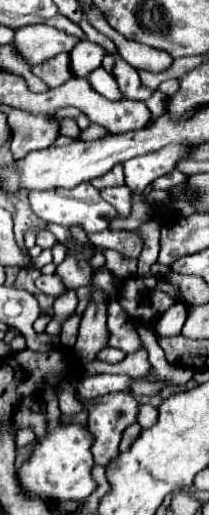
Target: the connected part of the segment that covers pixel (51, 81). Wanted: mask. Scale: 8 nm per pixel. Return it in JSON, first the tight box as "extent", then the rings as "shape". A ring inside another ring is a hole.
{"extent":[31,54,73,88],"shape":[[[57,54],[37,66],[31,68],[35,76],[39,76],[49,88],[61,86],[65,80],[69,80],[73,74],[69,72],[69,54]]]}

